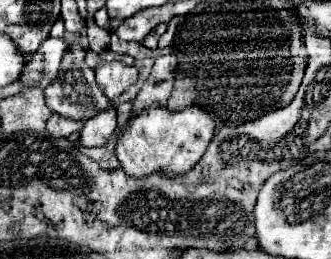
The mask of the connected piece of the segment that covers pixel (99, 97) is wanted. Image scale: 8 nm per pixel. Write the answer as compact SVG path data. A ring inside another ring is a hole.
M73 41L65 53L65 57L61 59L61 73L57 75L57 81L53 81L53 85L49 85L49 89L43 91L45 95L45 103L49 105L51 111L59 113L61 117L69 117L69 119L89 119L95 117L99 111L107 109L111 103L109 99L101 93L99 85L95 83L95 73L93 69L85 63L85 53L87 49L79 43Z

